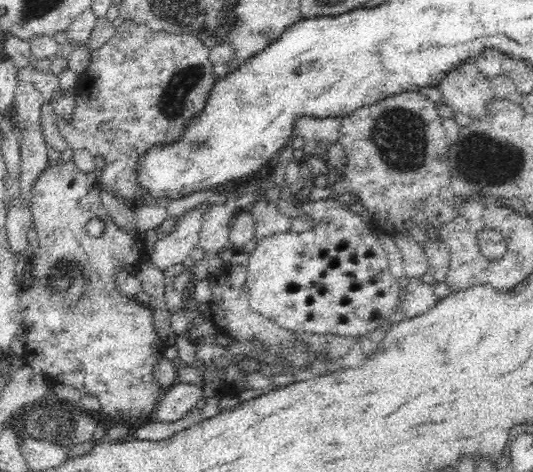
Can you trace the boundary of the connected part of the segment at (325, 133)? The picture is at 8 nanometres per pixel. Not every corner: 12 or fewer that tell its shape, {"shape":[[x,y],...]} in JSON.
{"shape":[[302,116],[294,124],[294,137],[339,142],[340,117]]}

